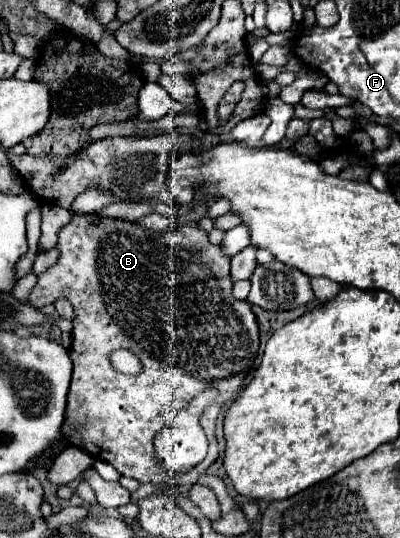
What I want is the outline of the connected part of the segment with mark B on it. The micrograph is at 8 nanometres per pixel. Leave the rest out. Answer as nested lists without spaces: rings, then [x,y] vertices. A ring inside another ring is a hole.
[[[73,209],[69,211],[71,221],[57,233],[59,259],[53,267],[39,275],[39,281],[29,295],[29,303],[39,309],[55,303],[57,299],[69,299],[75,307],[73,343],[69,349],[73,361],[73,379],[67,399],[63,435],[95,459],[111,463],[125,477],[133,477],[139,483],[167,483],[177,493],[187,495],[187,487],[197,483],[197,477],[219,455],[215,421],[225,399],[233,395],[243,381],[233,381],[231,387],[219,387],[221,397],[203,415],[209,453],[197,465],[197,473],[191,473],[191,479],[175,479],[163,469],[163,465],[157,463],[153,439],[189,403],[191,395],[199,393],[203,387],[217,387],[217,381],[211,379],[231,377],[253,367],[259,349],[257,317],[247,301],[233,297],[229,257],[223,255],[221,245],[213,245],[209,241],[207,231],[203,231],[197,223],[183,223],[171,231],[149,231],[133,221],[113,217],[95,219],[93,213],[77,215]],[[115,349],[135,353],[143,365],[143,371],[137,375],[115,371],[109,361],[109,355]]]

